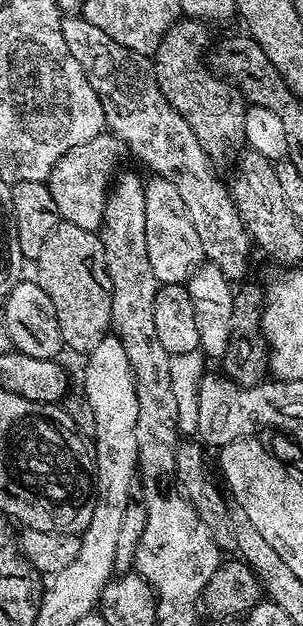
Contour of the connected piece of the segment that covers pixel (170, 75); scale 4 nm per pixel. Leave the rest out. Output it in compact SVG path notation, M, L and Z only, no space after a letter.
M179 18L177 23L166 30L160 45L152 52L152 62L154 75L166 100L182 114L188 125L194 127L200 145L210 154L215 164L223 165L222 163L229 161L230 155L237 156L243 150L242 126L247 104L243 102L242 92L237 86L217 79L222 77L215 74L208 63L206 68L206 63L202 60L206 42L210 39L206 27L207 24L201 19Z

